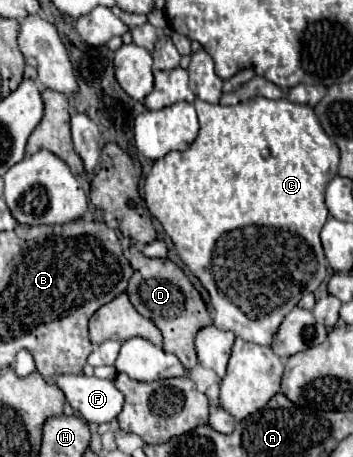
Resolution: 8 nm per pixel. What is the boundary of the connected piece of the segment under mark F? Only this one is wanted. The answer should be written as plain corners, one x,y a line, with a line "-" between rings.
59,375
55,383
63,389
75,413
89,423
111,423
123,409
123,393
109,379
95,375

